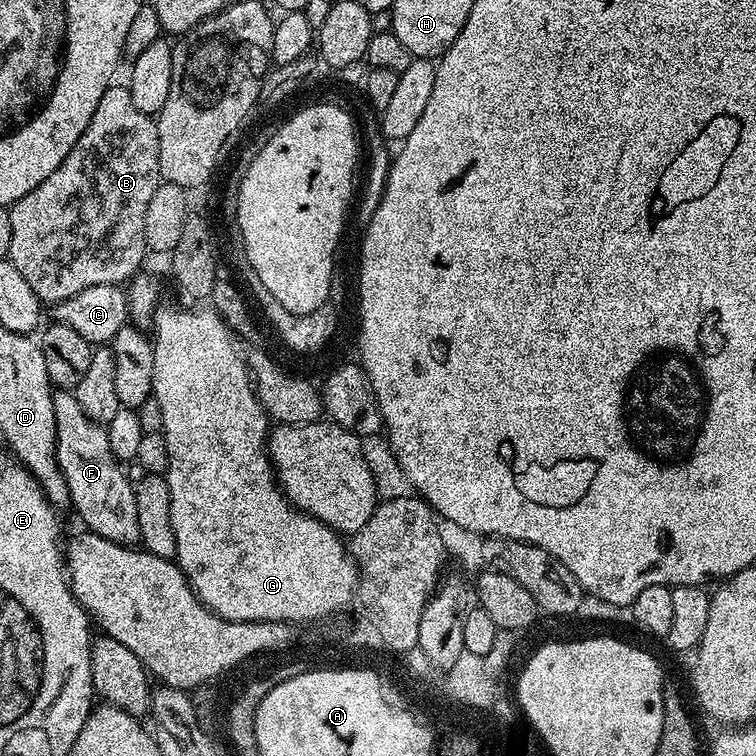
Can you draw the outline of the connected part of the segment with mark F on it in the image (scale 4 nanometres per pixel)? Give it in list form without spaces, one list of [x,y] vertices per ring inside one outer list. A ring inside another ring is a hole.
[[[53,391],[54,418],[56,419],[56,461],[68,487],[71,507],[76,507],[87,531],[98,534],[110,542],[125,546],[140,544],[138,506],[134,506],[136,489],[133,481],[123,472],[121,461],[110,450],[110,438],[105,425],[89,418],[86,410],[78,406],[75,391]]]

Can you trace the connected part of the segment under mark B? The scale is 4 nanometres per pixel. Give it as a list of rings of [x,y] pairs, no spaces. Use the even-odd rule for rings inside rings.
[[[110,86],[106,94],[102,94],[94,118],[90,118],[86,130],[82,130],[82,138],[74,142],[58,170],[10,208],[7,259],[18,266],[18,274],[30,282],[30,290],[34,290],[36,297],[48,306],[74,298],[74,294],[90,286],[123,285],[124,280],[131,281],[144,260],[144,252],[149,251],[144,237],[146,210],[150,207],[150,198],[154,198],[154,190],[158,190],[162,183],[158,130],[155,119],[134,106],[128,87],[116,87]]]

